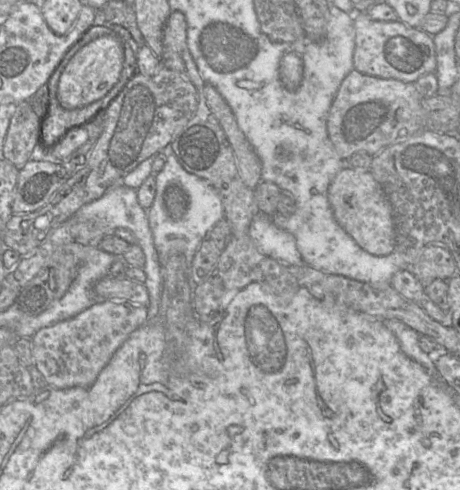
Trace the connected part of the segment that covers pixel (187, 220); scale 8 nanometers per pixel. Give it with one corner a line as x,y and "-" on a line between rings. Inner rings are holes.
170,144
162,149
166,162
161,171
154,174
156,194
147,210
149,226
160,266
174,254
182,254
188,263
188,272
193,257
209,231
224,216
222,201
217,190
204,179
187,172
179,163

